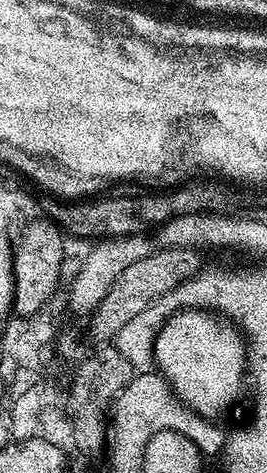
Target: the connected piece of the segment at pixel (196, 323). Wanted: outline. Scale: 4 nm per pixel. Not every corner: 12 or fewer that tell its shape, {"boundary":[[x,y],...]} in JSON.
{"boundary":[[183,308],[155,335],[158,373],[211,420],[245,382],[226,317]]}

